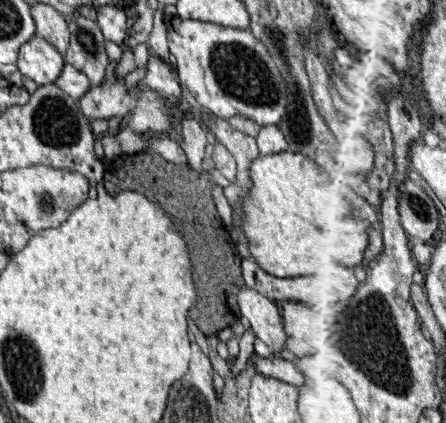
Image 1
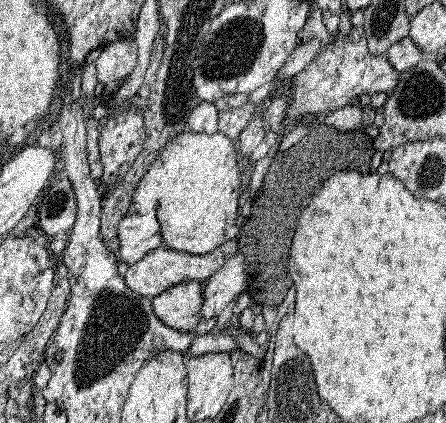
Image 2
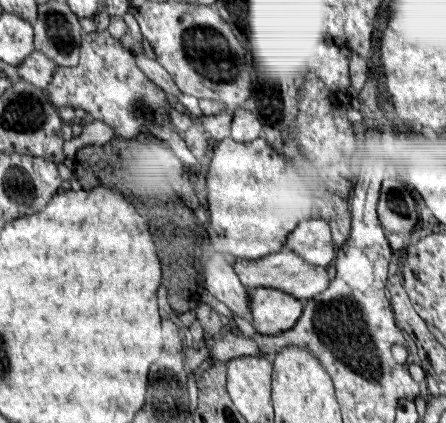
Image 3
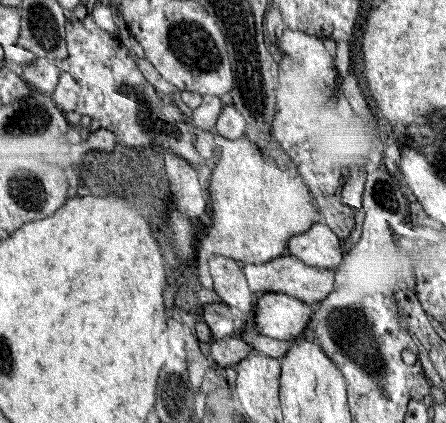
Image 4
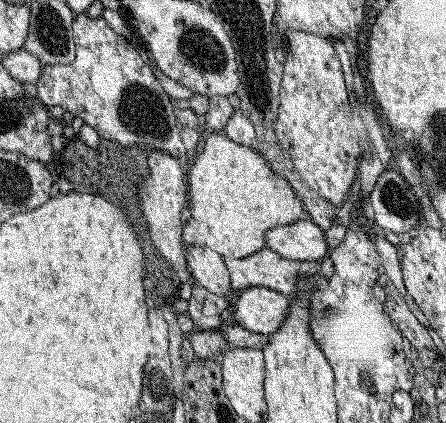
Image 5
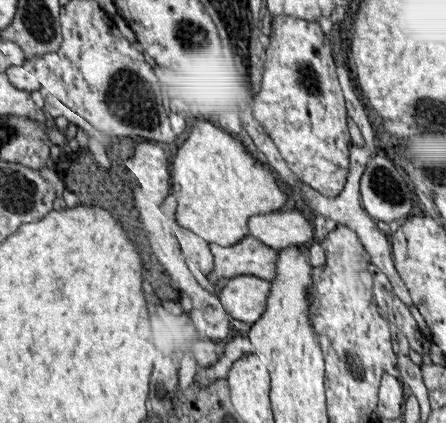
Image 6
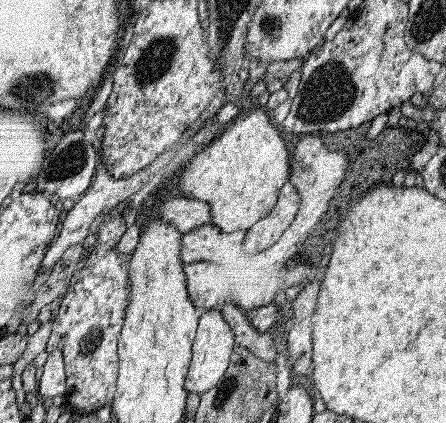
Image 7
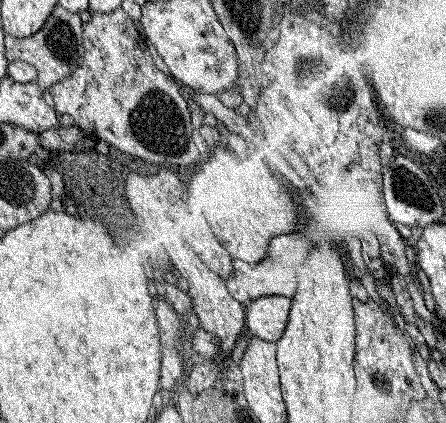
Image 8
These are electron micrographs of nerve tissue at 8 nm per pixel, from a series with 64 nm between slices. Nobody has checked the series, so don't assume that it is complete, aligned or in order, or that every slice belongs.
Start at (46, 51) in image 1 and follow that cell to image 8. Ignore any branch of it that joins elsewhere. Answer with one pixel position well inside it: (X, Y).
(21, 12)

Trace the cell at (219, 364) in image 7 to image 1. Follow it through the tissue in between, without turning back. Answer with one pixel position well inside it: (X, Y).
(272, 404)

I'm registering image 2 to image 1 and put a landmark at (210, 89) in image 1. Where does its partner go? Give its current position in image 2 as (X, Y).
(260, 66)

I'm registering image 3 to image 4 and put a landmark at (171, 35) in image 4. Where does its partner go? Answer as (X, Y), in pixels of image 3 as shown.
(183, 40)

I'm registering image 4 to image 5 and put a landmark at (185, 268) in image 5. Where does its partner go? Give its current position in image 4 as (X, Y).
(197, 273)

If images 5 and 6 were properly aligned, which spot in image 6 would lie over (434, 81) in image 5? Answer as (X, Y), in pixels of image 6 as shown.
(425, 70)

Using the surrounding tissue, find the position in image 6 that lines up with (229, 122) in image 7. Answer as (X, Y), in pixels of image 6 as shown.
(226, 134)

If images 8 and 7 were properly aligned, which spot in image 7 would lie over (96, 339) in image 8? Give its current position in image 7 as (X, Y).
(382, 322)

